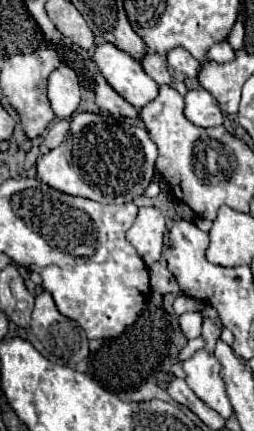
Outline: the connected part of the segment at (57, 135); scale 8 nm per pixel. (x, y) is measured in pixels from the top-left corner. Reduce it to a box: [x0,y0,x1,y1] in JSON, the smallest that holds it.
[45,120,69,148]

